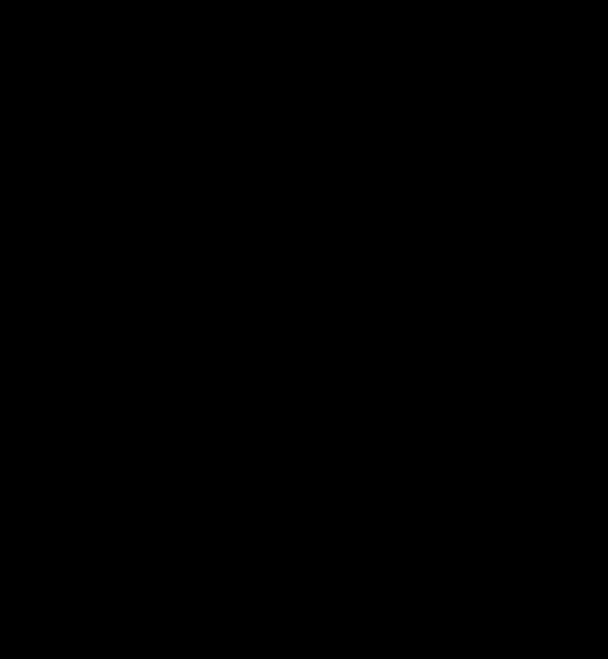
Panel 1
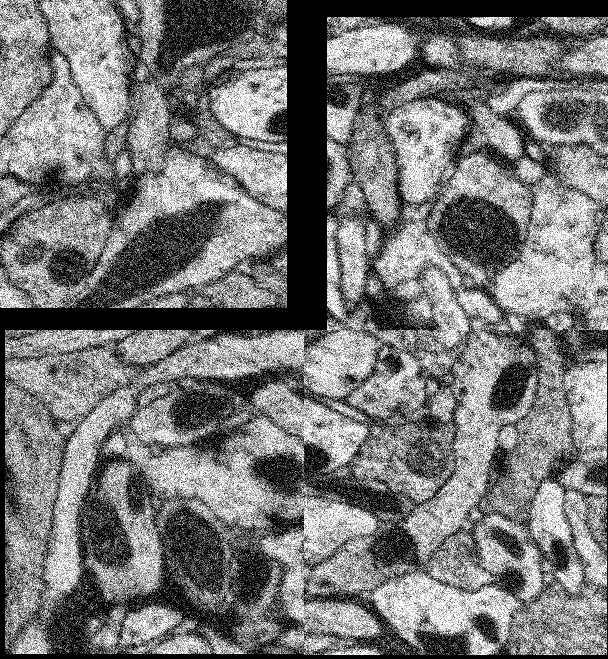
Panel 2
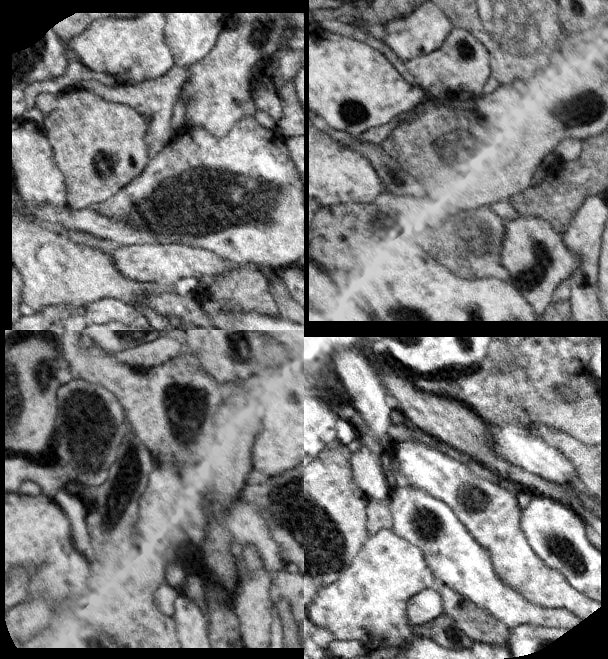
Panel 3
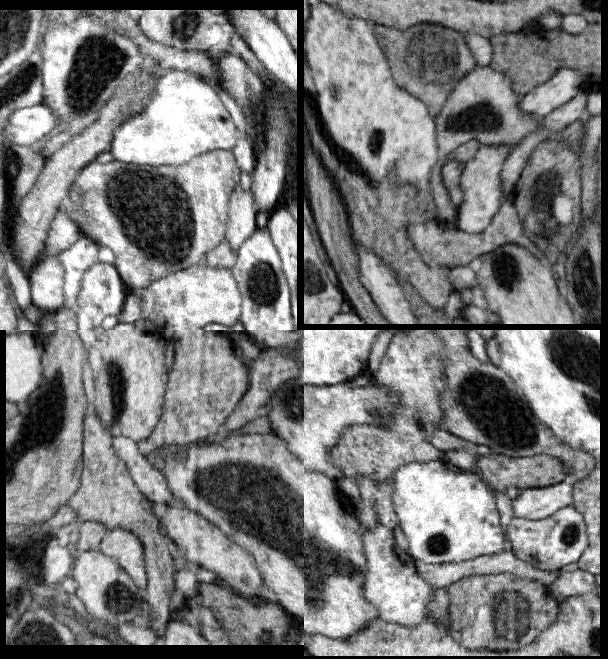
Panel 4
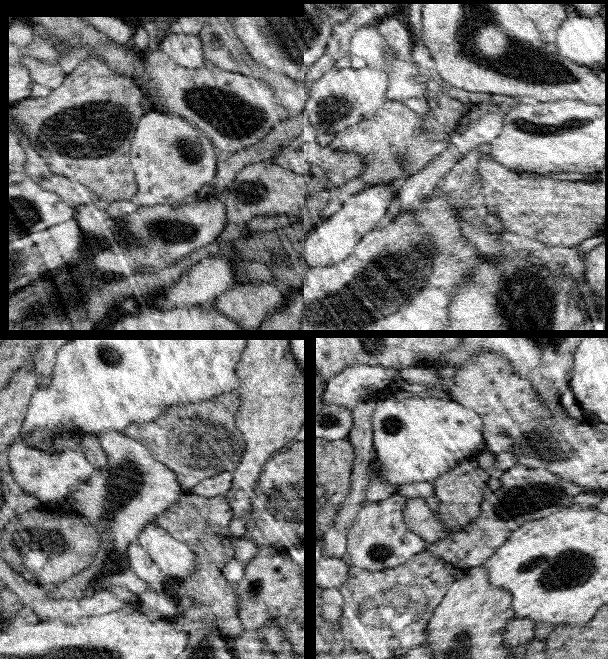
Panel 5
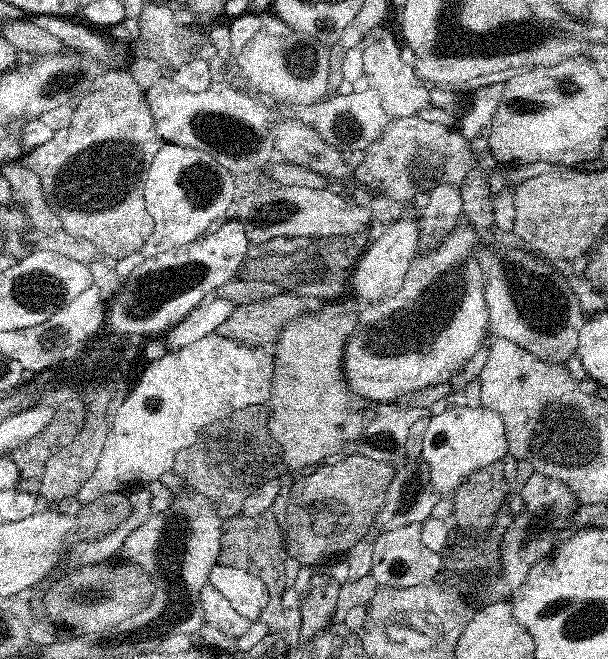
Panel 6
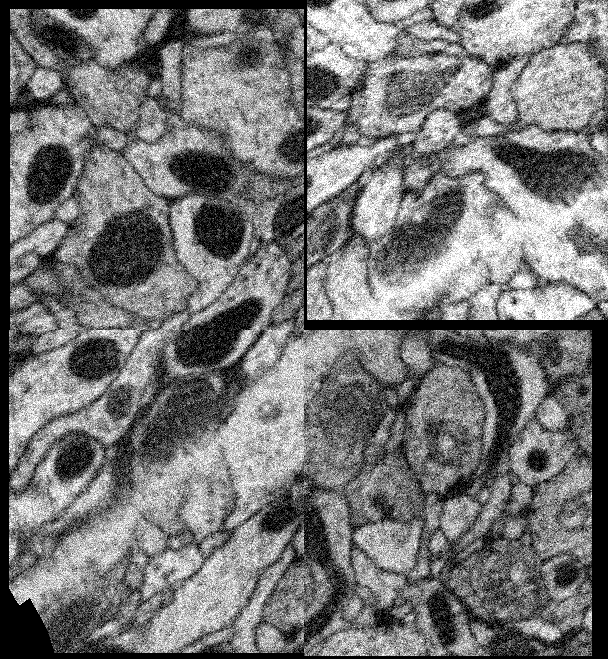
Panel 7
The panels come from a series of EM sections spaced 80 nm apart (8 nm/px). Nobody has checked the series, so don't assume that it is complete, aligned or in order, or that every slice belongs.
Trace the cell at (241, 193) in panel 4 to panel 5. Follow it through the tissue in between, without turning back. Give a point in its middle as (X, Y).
(77, 194)

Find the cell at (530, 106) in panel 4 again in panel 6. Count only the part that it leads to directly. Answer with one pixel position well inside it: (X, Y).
(250, 596)

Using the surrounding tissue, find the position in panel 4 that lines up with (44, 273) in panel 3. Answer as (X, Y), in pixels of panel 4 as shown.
(98, 485)

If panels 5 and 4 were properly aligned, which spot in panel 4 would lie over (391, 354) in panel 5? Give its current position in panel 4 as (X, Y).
(349, 550)

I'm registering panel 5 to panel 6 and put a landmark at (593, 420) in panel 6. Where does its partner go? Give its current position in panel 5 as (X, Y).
(580, 434)

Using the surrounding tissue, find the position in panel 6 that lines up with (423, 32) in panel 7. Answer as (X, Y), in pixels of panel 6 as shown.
(453, 105)

